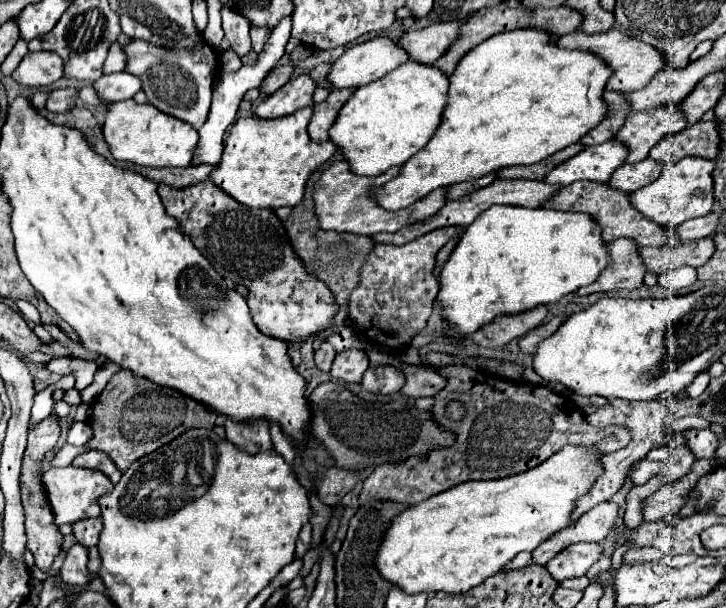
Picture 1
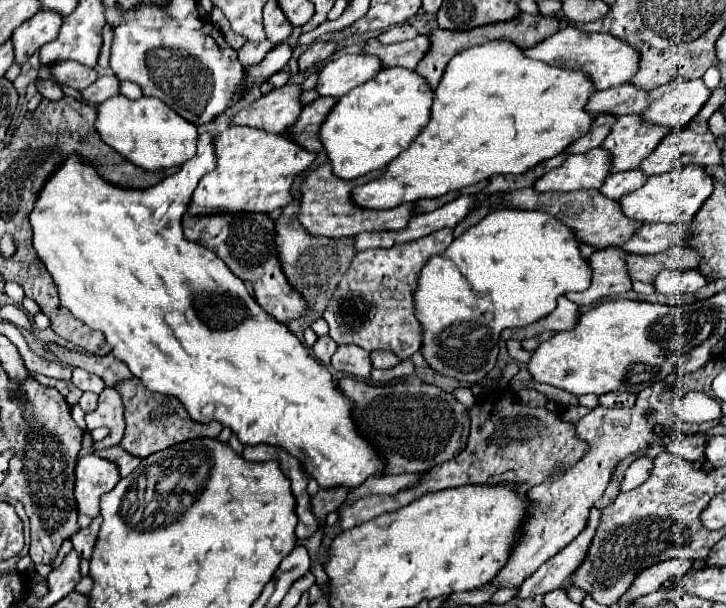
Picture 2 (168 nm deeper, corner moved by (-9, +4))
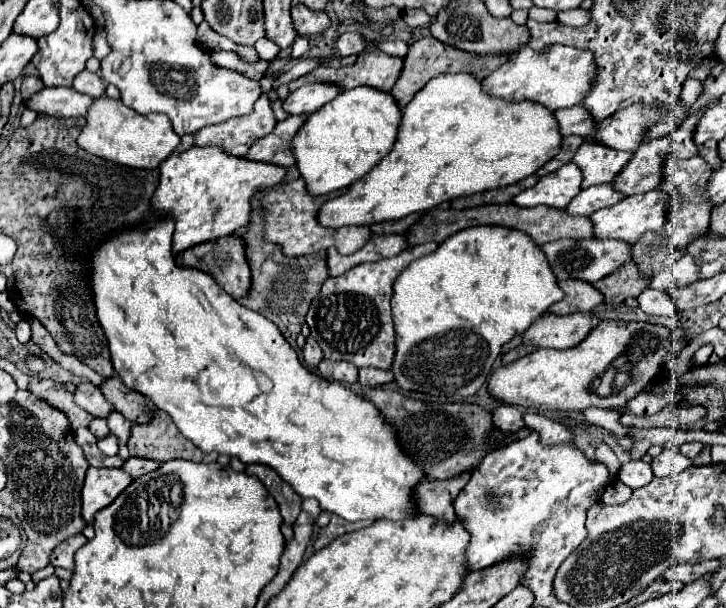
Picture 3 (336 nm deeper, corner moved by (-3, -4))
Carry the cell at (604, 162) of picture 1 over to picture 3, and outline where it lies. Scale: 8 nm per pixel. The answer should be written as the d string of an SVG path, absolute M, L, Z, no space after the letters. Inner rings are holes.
M565 164L563 168L555 170L553 174L543 176L533 188L519 192L513 198L517 206L553 206L553 208L567 208L567 204L581 192L583 174L577 164Z

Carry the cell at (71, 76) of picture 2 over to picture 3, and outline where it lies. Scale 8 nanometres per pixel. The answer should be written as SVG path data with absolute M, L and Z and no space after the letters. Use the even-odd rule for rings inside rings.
M83 70L79 76L75 76L73 80L73 88L81 94L89 94L89 96L103 96L105 94L105 86L101 82L101 78L89 70Z

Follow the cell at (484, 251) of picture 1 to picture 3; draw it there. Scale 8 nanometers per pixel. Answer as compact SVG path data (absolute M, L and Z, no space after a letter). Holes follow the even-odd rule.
M473 226L473 228L465 228L463 232L449 236L443 244L439 244L439 248L433 254L413 260L395 280L393 292L395 294L391 300L391 308L393 308L393 324L395 324L395 332L397 332L397 352L395 352L391 370L395 372L395 382L405 390L425 392L435 398L447 398L447 400L451 396L457 400L473 396L485 384L487 376L491 374L491 366L493 366L495 358L501 354L501 346L505 342L509 342L515 334L523 334L535 322L535 318L543 316L551 308L551 304L563 300L563 290L559 288L557 278L549 266L547 256L543 256L541 246L531 244L531 236L523 236L523 232L515 232L511 228L499 228L499 226Z

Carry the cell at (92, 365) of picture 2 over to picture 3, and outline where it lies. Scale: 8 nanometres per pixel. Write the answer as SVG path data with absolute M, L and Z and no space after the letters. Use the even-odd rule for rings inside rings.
M111 376L111 378L103 380L103 384L99 386L99 390L115 406L115 410L121 412L127 420L143 424L143 422L147 422L151 418L151 410L147 408L145 398L139 392L129 390L119 380L119 376Z

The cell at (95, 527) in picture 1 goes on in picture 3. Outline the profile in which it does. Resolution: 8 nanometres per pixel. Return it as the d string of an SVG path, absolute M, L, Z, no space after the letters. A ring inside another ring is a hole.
M77 534L77 536L71 536L67 540L63 540L51 554L51 564L53 566L61 566L61 568L67 568L67 570L73 570L73 556L75 552L87 542L87 538L83 534Z

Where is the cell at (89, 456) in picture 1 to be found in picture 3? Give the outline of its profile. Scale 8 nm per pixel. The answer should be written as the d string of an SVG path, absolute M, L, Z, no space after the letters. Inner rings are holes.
M129 458L129 460L123 462L121 470L127 472L127 474L131 474L133 478L139 478L139 476L143 476L143 474L149 472L149 470L155 470L157 466L159 466L159 462L153 462L153 460L145 460L145 458Z

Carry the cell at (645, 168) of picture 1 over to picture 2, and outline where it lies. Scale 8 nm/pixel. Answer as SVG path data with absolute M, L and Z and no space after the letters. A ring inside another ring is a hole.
M629 170L629 172L619 172L619 174L611 174L605 178L603 186L599 188L599 192L605 196L605 198L611 198L611 200L619 200L621 196L641 188L645 184L645 174L641 170Z

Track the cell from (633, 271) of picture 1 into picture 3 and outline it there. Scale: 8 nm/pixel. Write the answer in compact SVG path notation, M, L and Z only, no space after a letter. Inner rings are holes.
M565 280L559 282L559 286L565 292L565 298L549 308L549 312L555 314L573 314L573 312L591 312L595 306L603 302L603 296L599 296L599 290L593 284L587 284L585 280Z

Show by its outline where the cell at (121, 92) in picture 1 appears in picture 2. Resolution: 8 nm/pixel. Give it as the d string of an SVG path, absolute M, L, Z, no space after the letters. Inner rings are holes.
M99 76L91 86L81 90L81 98L91 104L101 104L103 100L119 92L119 80L115 76Z

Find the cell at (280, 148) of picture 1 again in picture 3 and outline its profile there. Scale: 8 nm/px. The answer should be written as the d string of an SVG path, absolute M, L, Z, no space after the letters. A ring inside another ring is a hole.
M193 146L185 152L171 154L159 166L159 172L159 188L151 198L153 212L167 212L175 218L173 252L179 254L195 244L217 240L247 226L253 214L251 198L257 192L277 186L285 178L287 168L247 160L243 156L227 156L221 148Z

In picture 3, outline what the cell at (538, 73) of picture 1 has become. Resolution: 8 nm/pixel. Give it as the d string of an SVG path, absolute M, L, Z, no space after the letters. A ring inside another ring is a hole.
M463 72L435 76L435 80L431 80L431 84L427 84L427 88L423 88L423 92L419 92L419 96L415 96L415 100L411 100L411 104L407 104L403 108L403 120L401 120L401 128L399 128L399 138L397 138L391 154L387 154L367 176L357 180L349 188L347 194L327 200L321 206L321 210L319 210L319 222L323 226L329 226L329 228L341 228L341 226L363 226L389 220L399 220L399 218L405 218L405 216L409 216L413 212L431 210L431 208L439 206L441 202L455 200L459 196L469 196L469 194L475 194L475 192L485 192L485 190L493 190L493 188L503 188L503 186L515 184L515 182L535 174L545 162L549 162L559 152L561 140L563 140L563 136L559 136L559 124L555 124L555 112L551 112L549 108L543 108L541 104L531 104L531 100L513 102L513 100L499 100L497 96L487 96L483 92L483 80L475 80L475 76L463 76Z

